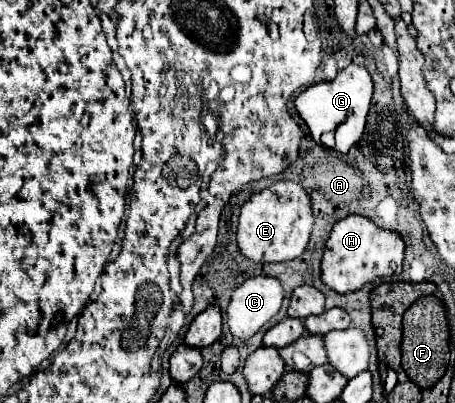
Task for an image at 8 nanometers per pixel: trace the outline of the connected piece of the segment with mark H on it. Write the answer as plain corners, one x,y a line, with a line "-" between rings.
349,215
337,221
325,243
321,259
321,281
337,293
351,293
377,277
391,277
401,273
405,243
399,233
379,229
373,221
361,215

